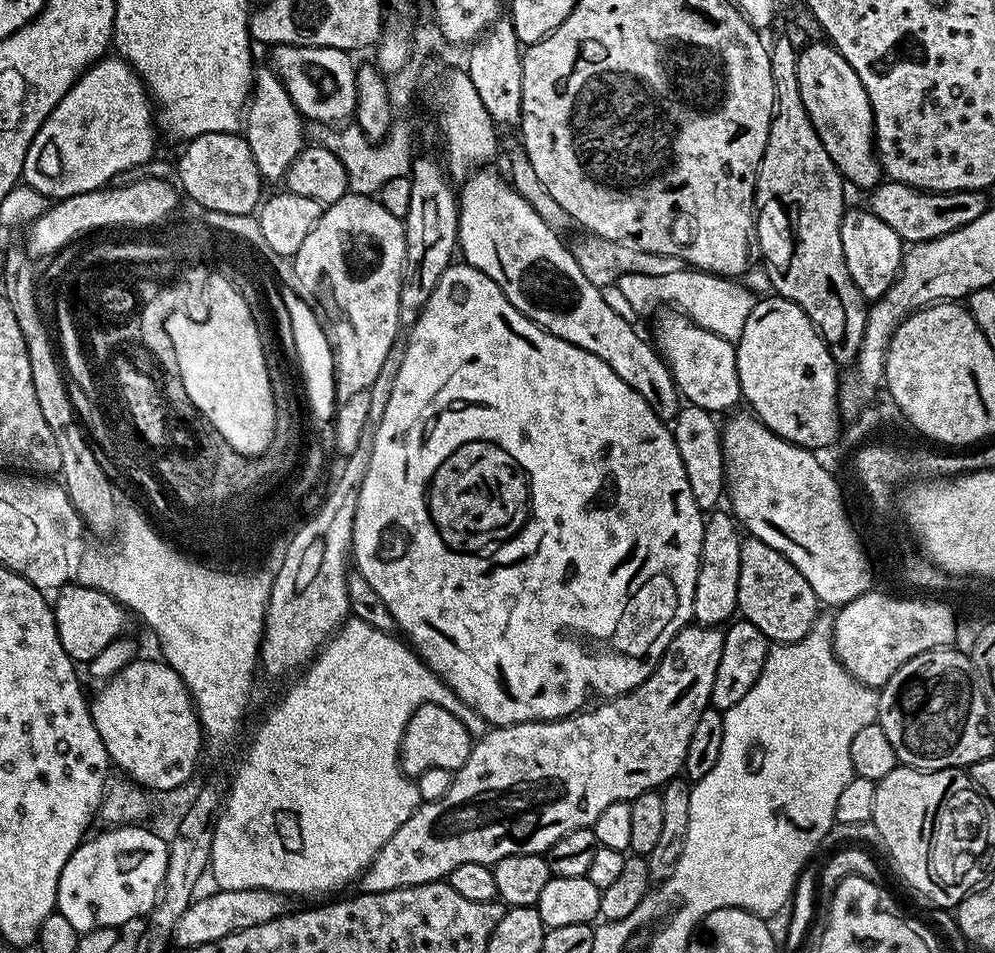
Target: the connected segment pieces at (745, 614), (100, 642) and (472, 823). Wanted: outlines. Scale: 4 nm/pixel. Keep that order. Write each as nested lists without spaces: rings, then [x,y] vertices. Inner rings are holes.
[[[755,538],[740,542],[736,606],[743,619],[758,626],[768,641],[776,644],[793,644],[806,638],[818,619],[818,601],[810,582],[774,546],[766,546],[766,542]]]
[[[79,582],[69,583],[55,593],[52,613],[58,626],[62,650],[66,650],[73,662],[93,660],[95,656],[102,654],[102,650],[106,650],[106,646],[110,646],[112,640],[121,639],[125,635],[124,605],[100,588],[87,588]]]
[[[686,626],[670,642],[668,649],[660,660],[660,665],[650,673],[638,687],[631,692],[625,692],[622,696],[613,696],[600,702],[597,708],[589,707],[571,716],[563,716],[560,720],[535,720],[525,724],[505,724],[503,726],[492,726],[487,730],[484,737],[477,739],[472,745],[470,754],[461,768],[457,768],[450,790],[440,800],[429,800],[421,803],[420,807],[398,830],[394,830],[394,838],[378,850],[378,854],[370,862],[370,866],[360,875],[358,888],[360,892],[385,892],[386,890],[398,890],[409,888],[415,884],[435,884],[443,881],[451,872],[458,870],[458,866],[466,866],[466,862],[478,862],[479,864],[494,865],[502,858],[514,854],[534,854],[539,856],[546,854],[558,838],[566,838],[574,830],[591,828],[592,824],[614,802],[623,800],[632,801],[643,792],[651,792],[664,788],[668,781],[679,777],[684,767],[686,758],[686,746],[690,746],[690,734],[694,734],[694,726],[698,718],[709,707],[712,699],[712,687],[714,686],[714,674],[718,674],[718,658],[722,658],[722,642],[724,632],[716,626]]]

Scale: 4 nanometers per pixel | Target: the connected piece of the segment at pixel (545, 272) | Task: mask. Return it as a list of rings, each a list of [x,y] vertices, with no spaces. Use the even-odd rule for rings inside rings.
[[[477,170],[463,181],[464,189],[458,192],[458,203],[460,205],[460,239],[458,241],[458,252],[463,263],[469,264],[471,268],[482,270],[486,278],[490,278],[506,294],[506,298],[526,318],[530,318],[542,330],[602,358],[626,386],[630,386],[658,414],[658,418],[665,422],[675,421],[676,415],[682,407],[680,389],[676,386],[676,379],[664,362],[663,356],[651,343],[648,344],[632,329],[632,324],[620,312],[615,312],[608,305],[608,300],[601,289],[594,286],[582,274],[582,266],[574,258],[571,247],[563,244],[561,233],[555,232],[522,198],[522,194],[515,192],[511,183],[503,175],[489,170]]]

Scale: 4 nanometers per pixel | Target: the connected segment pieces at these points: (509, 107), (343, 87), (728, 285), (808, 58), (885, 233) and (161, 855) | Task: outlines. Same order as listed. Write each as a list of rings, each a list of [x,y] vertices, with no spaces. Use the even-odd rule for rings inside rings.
[[[508,18],[497,19],[495,24],[471,45],[469,51],[471,52],[466,71],[493,123],[498,126],[517,125],[521,116],[523,57],[522,45],[511,21]]]
[[[277,44],[271,49],[271,71],[286,86],[294,106],[305,121],[317,120],[324,126],[336,126],[356,111],[356,69],[353,57],[342,50]]]
[[[685,268],[664,276],[626,274],[618,281],[620,296],[636,312],[648,312],[664,305],[678,309],[696,324],[733,342],[740,339],[746,319],[756,301],[755,293],[741,281],[700,269]]]
[[[827,42],[801,47],[796,65],[798,90],[802,90],[802,106],[806,106],[810,122],[814,122],[814,130],[818,138],[822,138],[822,146],[826,146],[826,154],[830,154],[834,166],[849,185],[857,184],[863,190],[875,188],[881,183],[882,169],[874,151],[874,118],[866,86],[862,86],[862,78],[854,74],[854,66],[842,58],[838,49]]]
[[[849,207],[842,218],[842,254],[846,258],[850,278],[854,278],[854,286],[858,286],[865,301],[871,302],[878,299],[900,273],[906,245],[898,234],[894,234],[894,230],[890,230],[890,226],[886,226],[886,222],[860,208]]]
[[[135,823],[109,827],[107,830],[104,830],[108,832],[100,832],[96,837],[93,835],[91,838],[85,839],[84,843],[79,844],[79,846],[74,850],[74,854],[70,854],[70,858],[66,862],[66,866],[62,866],[62,878],[58,878],[56,911],[61,912],[61,914],[70,921],[70,926],[74,926],[74,930],[76,932],[83,934],[90,930],[94,930],[95,928],[114,928],[120,930],[123,929],[123,924],[128,924],[131,920],[138,919],[139,916],[141,916],[141,918],[147,917],[152,911],[152,908],[157,902],[157,897],[160,894],[160,889],[163,886],[163,879],[166,878],[169,841],[163,840],[162,837],[159,837],[151,827],[140,827],[144,826],[141,826],[139,823]]]

